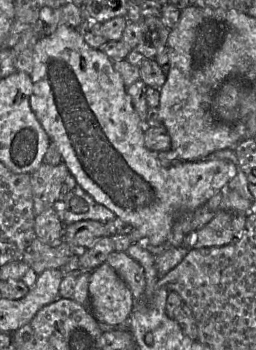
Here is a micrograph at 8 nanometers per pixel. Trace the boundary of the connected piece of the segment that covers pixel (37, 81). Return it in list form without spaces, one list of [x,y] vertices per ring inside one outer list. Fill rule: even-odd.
[[[61,24],[53,33],[38,40],[30,76],[33,82],[31,109],[51,143],[56,145],[62,162],[97,203],[130,224],[140,233],[144,243],[152,247],[163,245],[180,214],[194,212],[215,194],[227,189],[230,180],[227,161],[203,159],[171,167],[160,164],[158,153],[147,149],[144,144],[146,126],[135,111],[123,79],[113,67],[113,61],[100,49],[88,45],[75,27]]]

